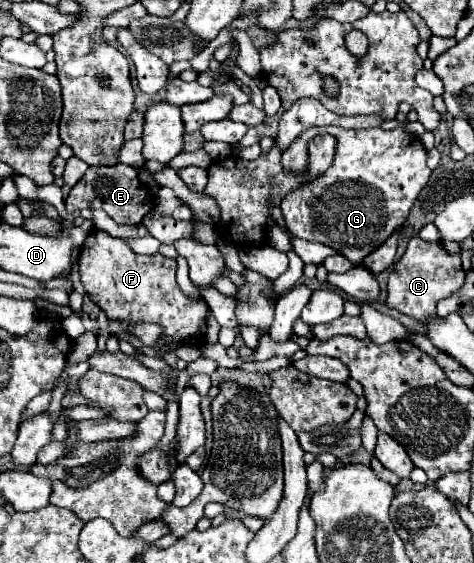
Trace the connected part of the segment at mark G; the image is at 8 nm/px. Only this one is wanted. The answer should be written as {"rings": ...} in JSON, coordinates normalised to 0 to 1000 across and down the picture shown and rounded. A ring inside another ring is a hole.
{"rings":[[[679,224],[650,227],[608,266],[599,266],[595,302],[646,309],[646,252],[675,238],[700,238],[713,249],[705,288],[679,313],[603,345],[591,369],[620,423],[688,433],[726,451],[738,465],[759,469],[857,394],[869,362],[911,309],[899,291],[899,266],[882,245],[857,238],[848,227],[810,234],[802,227],[726,231],[709,224]]]}

